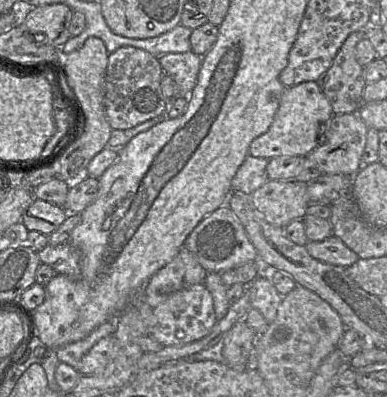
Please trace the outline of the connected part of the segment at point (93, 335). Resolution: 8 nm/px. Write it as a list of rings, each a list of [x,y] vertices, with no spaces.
[[[109,320],[95,328],[84,339],[57,348],[56,355],[60,362],[65,362],[77,370],[82,357],[102,338],[113,335],[116,323]]]

